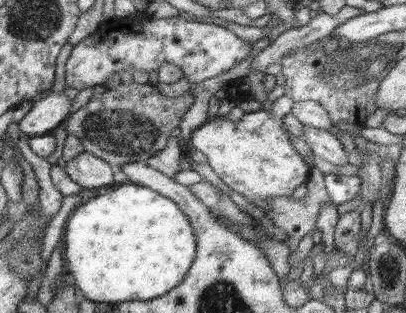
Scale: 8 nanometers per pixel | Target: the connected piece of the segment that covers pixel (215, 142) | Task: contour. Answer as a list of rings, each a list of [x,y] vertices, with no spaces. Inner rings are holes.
[[[283,95],[273,101],[271,112],[244,112],[239,121],[220,116],[208,120],[190,133],[186,146],[204,153],[207,163],[225,185],[265,213],[269,211],[273,197],[292,197],[295,189],[309,179],[309,167],[293,149],[289,135],[283,129],[283,117],[293,112],[294,102],[292,97]]]

